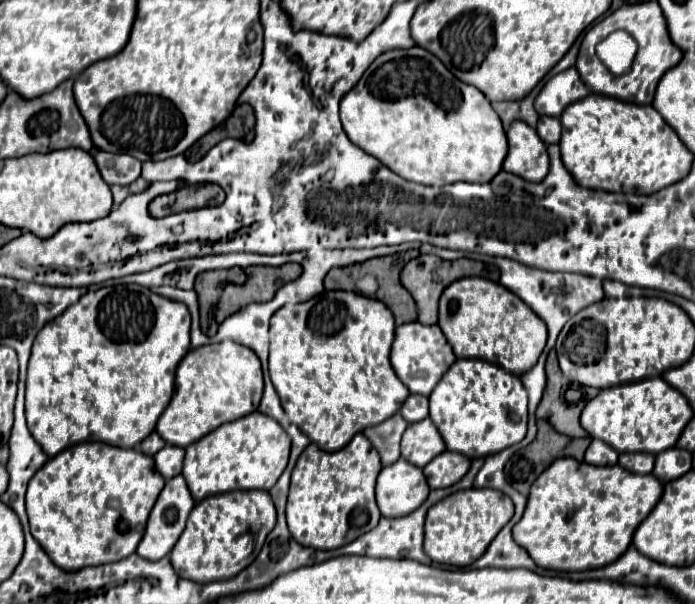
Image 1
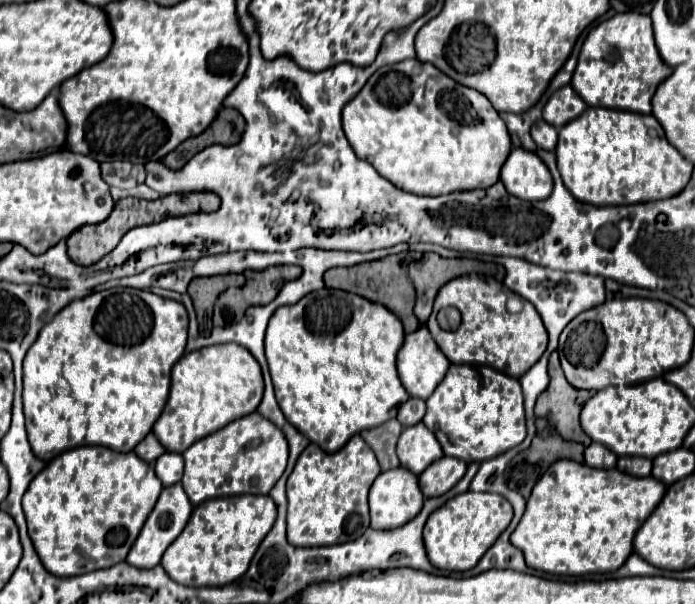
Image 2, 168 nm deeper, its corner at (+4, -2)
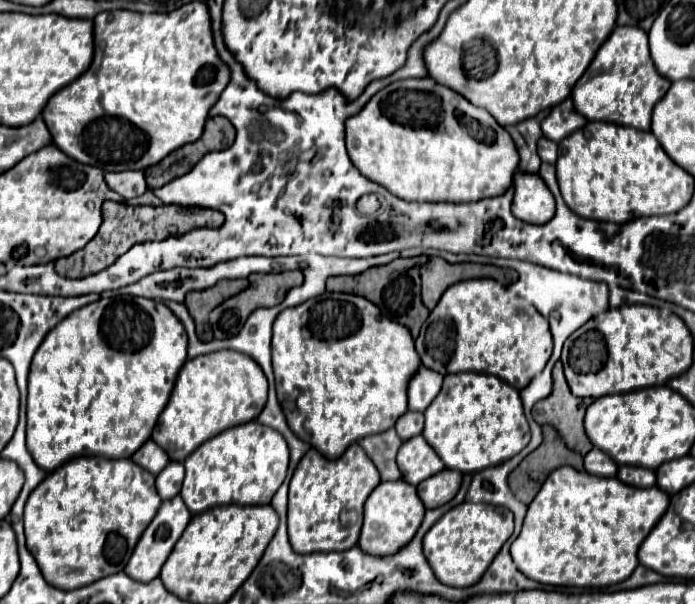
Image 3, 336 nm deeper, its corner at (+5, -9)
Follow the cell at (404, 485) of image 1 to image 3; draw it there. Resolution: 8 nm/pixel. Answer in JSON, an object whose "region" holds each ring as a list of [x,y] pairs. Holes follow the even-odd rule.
{"region":[[[406,480],[380,482],[364,504],[364,526],[362,526],[358,546],[362,550],[366,550],[368,554],[378,554],[378,556],[398,552],[416,534],[416,530],[424,518],[424,510],[426,508],[424,508],[422,500],[418,498],[416,486],[408,484]]]}

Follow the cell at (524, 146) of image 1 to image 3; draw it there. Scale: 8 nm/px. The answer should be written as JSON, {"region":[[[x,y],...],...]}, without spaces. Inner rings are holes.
{"region":[[[514,174],[512,214],[530,224],[544,224],[554,216],[554,196],[538,174]]]}

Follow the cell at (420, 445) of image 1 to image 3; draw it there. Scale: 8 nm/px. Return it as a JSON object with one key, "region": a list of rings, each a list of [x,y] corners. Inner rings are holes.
{"region":[[[420,434],[402,442],[396,462],[402,472],[402,478],[414,486],[438,474],[444,468],[444,462]]]}

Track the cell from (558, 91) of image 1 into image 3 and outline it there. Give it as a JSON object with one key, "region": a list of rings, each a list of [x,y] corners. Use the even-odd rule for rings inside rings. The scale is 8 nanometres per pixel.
{"region":[[[566,98],[560,106],[556,106],[550,116],[542,122],[542,132],[546,138],[560,142],[566,136],[570,136],[574,130],[582,128],[588,120],[576,112],[574,104],[570,98]]]}

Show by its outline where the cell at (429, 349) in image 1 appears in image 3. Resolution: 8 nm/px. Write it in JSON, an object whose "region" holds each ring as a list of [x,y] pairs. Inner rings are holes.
{"region":[[[420,364],[416,374],[408,382],[408,408],[424,412],[428,404],[438,396],[442,388],[442,374]]]}

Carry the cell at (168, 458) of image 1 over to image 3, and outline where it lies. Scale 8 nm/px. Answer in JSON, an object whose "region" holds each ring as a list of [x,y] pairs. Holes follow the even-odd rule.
{"region":[[[168,462],[168,466],[156,476],[156,490],[162,500],[170,500],[180,492],[184,480],[184,466],[180,462]]]}

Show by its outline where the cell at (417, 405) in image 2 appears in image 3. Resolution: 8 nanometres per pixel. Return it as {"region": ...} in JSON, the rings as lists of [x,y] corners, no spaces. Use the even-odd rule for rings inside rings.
{"region":[[[408,410],[404,416],[400,416],[396,420],[396,432],[402,440],[408,440],[412,436],[418,436],[422,434],[422,428],[424,428],[424,414],[422,412],[412,412]]]}

